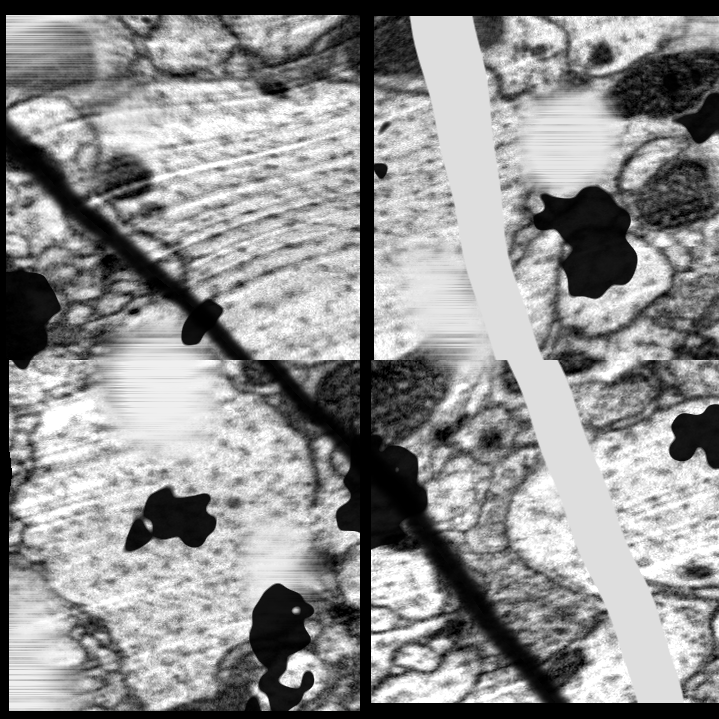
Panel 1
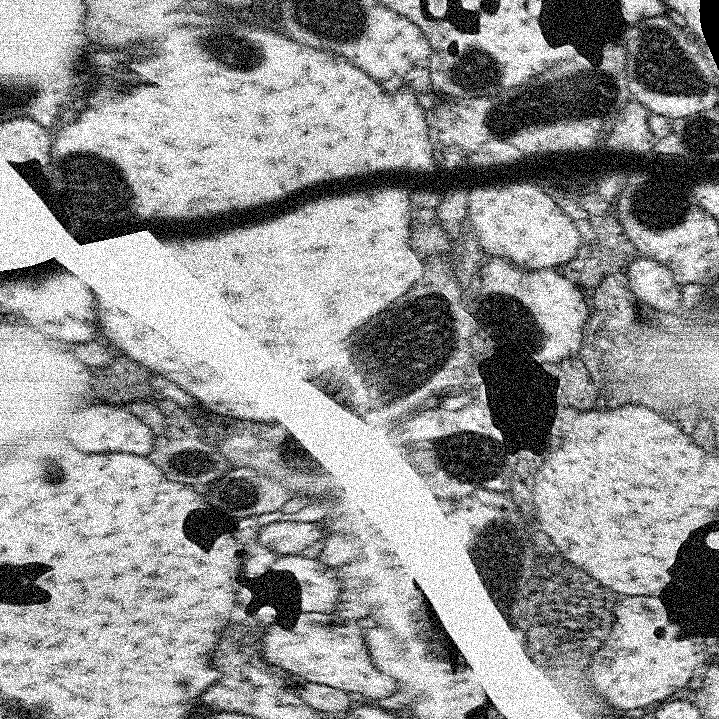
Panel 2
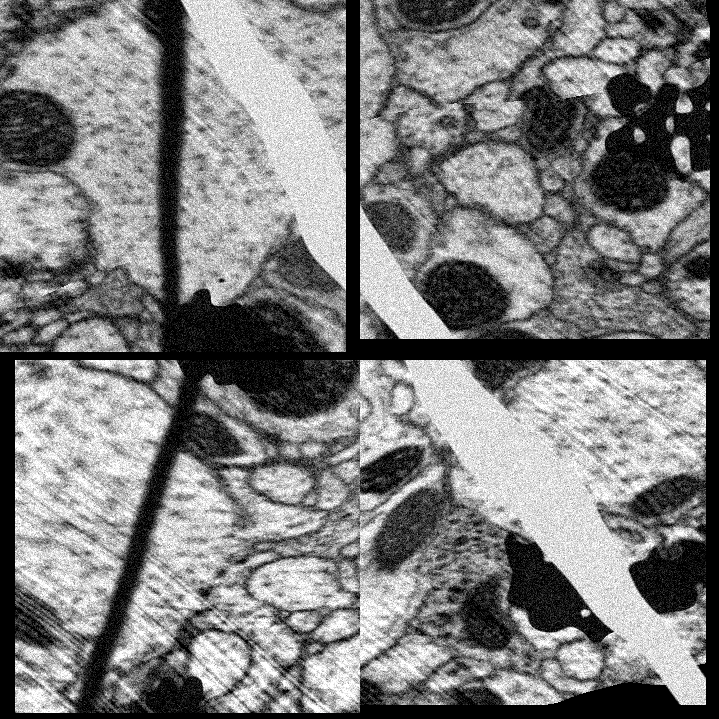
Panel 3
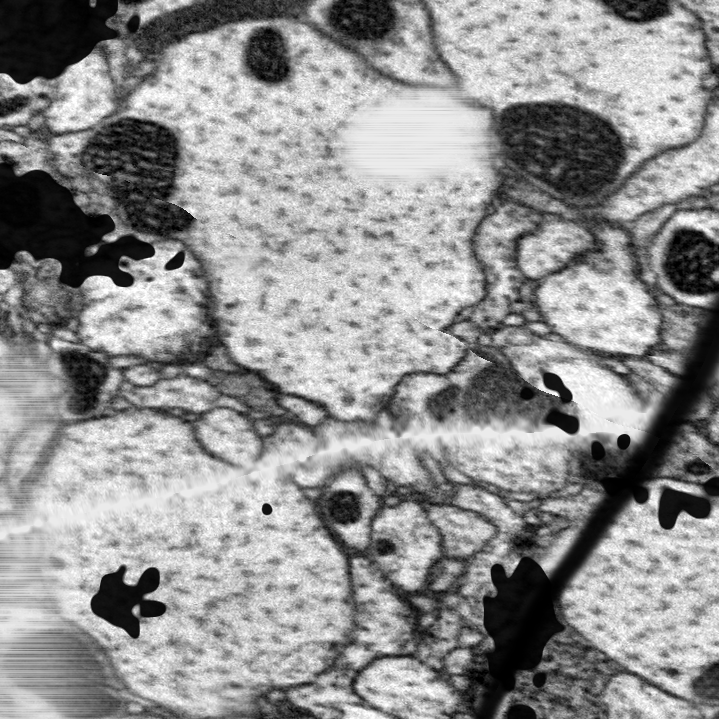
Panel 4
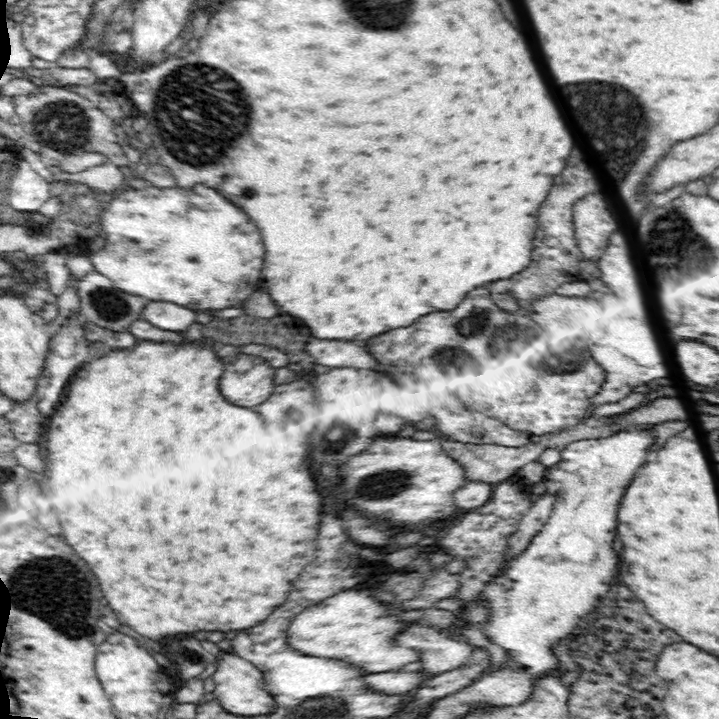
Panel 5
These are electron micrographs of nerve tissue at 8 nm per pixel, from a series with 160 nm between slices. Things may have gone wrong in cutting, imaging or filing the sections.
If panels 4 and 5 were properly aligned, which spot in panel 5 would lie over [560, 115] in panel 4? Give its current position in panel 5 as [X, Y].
[596, 101]

